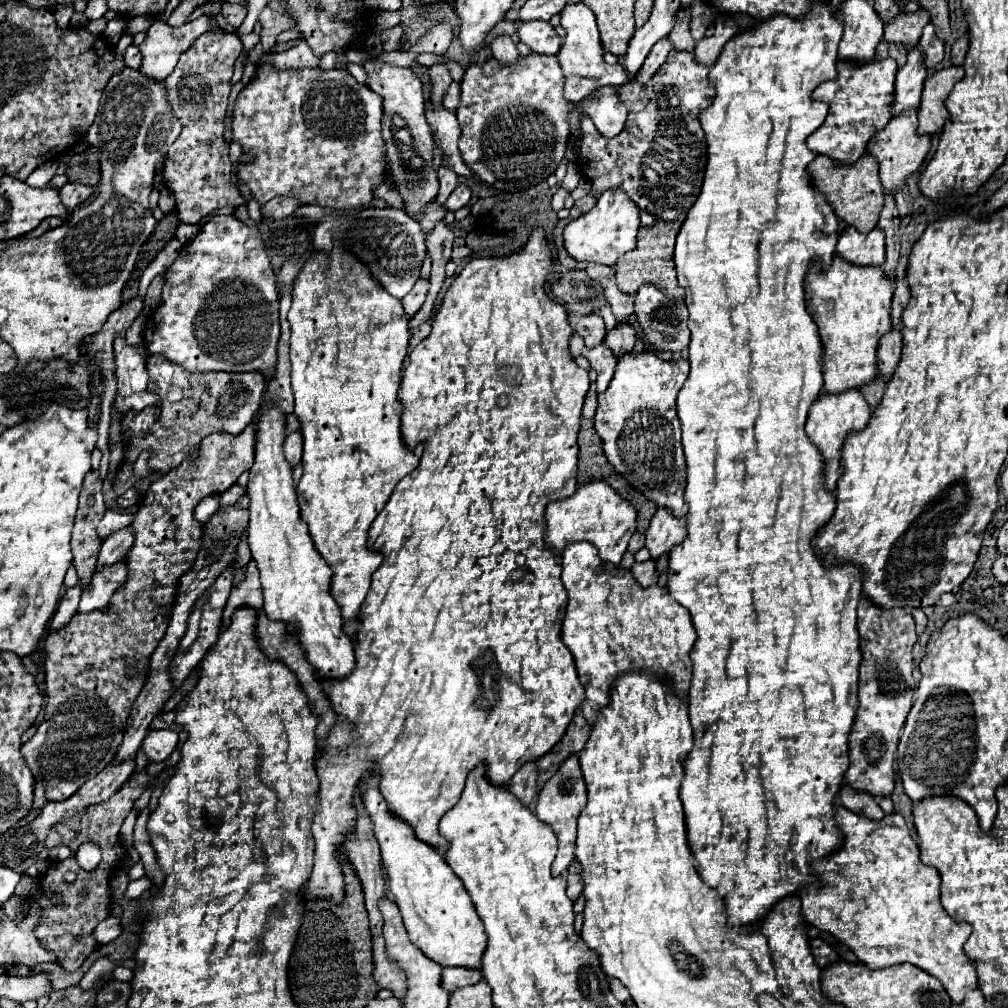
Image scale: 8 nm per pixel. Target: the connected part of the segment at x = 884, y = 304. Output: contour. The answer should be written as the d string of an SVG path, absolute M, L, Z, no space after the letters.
M834 254L830 268L810 264L804 294L806 308L818 326L822 340L824 390L840 394L876 378L878 340L890 330L890 302L894 284L880 266L856 266Z

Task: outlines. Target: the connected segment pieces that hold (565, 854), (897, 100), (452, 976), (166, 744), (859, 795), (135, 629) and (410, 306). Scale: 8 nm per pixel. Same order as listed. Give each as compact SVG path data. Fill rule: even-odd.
M570 756L560 770L544 784L540 796L538 796L538 804L536 804L536 816L540 822L548 824L556 838L558 838L558 856L552 864L552 872L554 876L560 876L568 870L568 866L572 864L574 856L574 848L576 848L576 822L578 822L578 814L582 812L582 808L586 806L586 786L584 786L584 778L580 772L580 764L578 764L578 756Z
M914 46L908 52L908 62L898 70L896 74L896 92L894 92L894 116L900 112L920 106L920 94L926 80L926 64L922 60L922 52L918 52L918 46Z
M444 968L442 972L442 986L448 992L454 992L464 986L474 986L482 980L480 970L470 970L470 968Z
M152 730L144 738L142 748L152 762L164 762L176 748L174 732L172 730Z
M844 786L842 792L840 792L840 804L844 808L848 808L850 812L856 812L856 814L862 814L870 820L880 820L884 816L882 808L876 804L876 800L864 792L854 792L852 788Z
M252 422L238 436L226 432L212 434L200 444L200 456L196 460L184 462L180 468L150 484L144 496L144 504L136 512L136 542L126 556L128 577L122 590L114 594L114 602L108 612L94 610L86 614L74 614L64 628L46 636L46 708L36 734L22 746L22 754L32 774L44 780L48 800L70 798L86 780L94 778L98 772L102 772L102 768L106 768L106 764L114 760L114 752L118 752L118 744L122 744L130 708L146 684L144 674L148 672L150 656L166 634L179 579L192 568L200 548L202 526L194 520L194 508L202 498L226 492L236 484L242 472L250 470L254 464L254 438L256 422ZM128 668L136 670L136 676L128 676Z
M420 278L420 280L414 284L414 290L412 290L410 294L406 294L406 298L402 300L404 310L406 310L406 314L408 314L410 318L412 318L412 316L420 310L420 306L424 304L426 292L428 292L428 280Z

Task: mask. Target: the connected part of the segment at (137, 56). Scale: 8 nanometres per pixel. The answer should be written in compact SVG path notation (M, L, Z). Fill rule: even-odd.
M128 46L126 52L124 52L124 60L126 60L126 66L132 68L132 70L138 70L140 64L142 64L142 54L138 50L138 46Z

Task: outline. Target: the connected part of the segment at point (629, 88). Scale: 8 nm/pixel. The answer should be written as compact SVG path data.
M672 50L668 60L662 64L660 72L664 72L664 86L642 86L634 80L620 88L620 98L628 108L628 120L624 130L616 138L600 136L594 124L590 124L590 118L582 116L580 128L584 136L580 144L578 168L592 182L590 194L576 200L576 208L582 214L594 208L598 202L598 196L610 188L622 188L640 210L654 214L662 220L674 220L678 214L688 212L690 206L696 202L702 188L704 170L706 170L706 138L700 128L698 114L712 104L708 66L696 62L694 52Z

